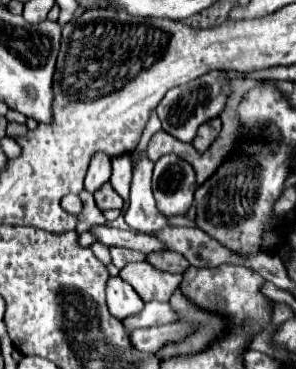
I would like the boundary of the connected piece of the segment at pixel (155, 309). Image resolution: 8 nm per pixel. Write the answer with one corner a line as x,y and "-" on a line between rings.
151,301
145,305
145,309
137,315
125,321
125,327
129,331
137,329
137,327
155,327
155,325
165,325
165,323
175,323
179,319
179,315
171,309
169,303
157,303

